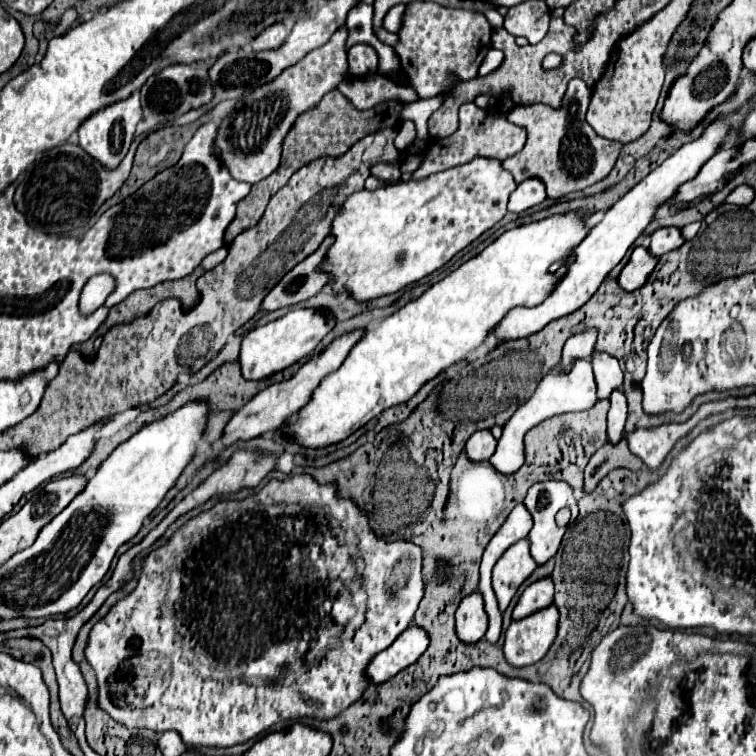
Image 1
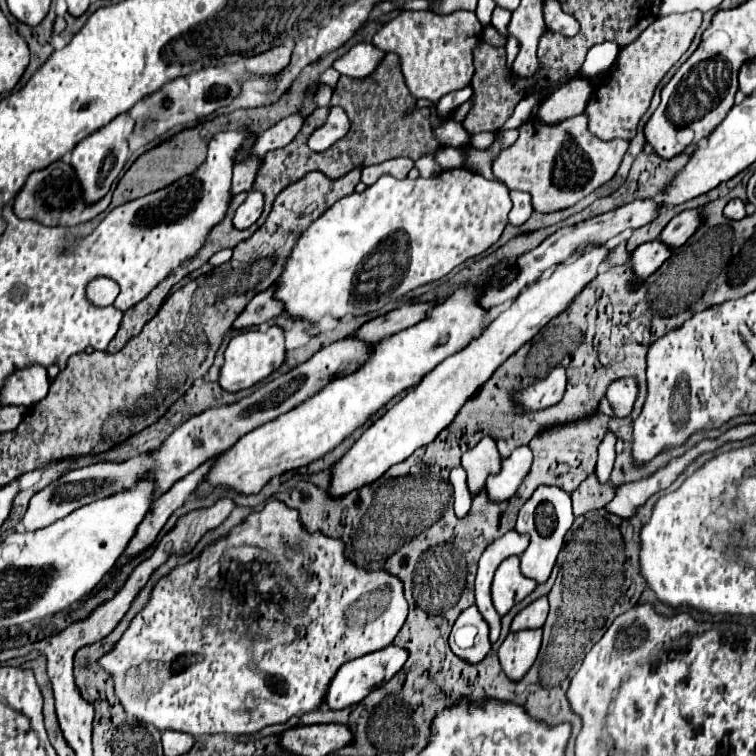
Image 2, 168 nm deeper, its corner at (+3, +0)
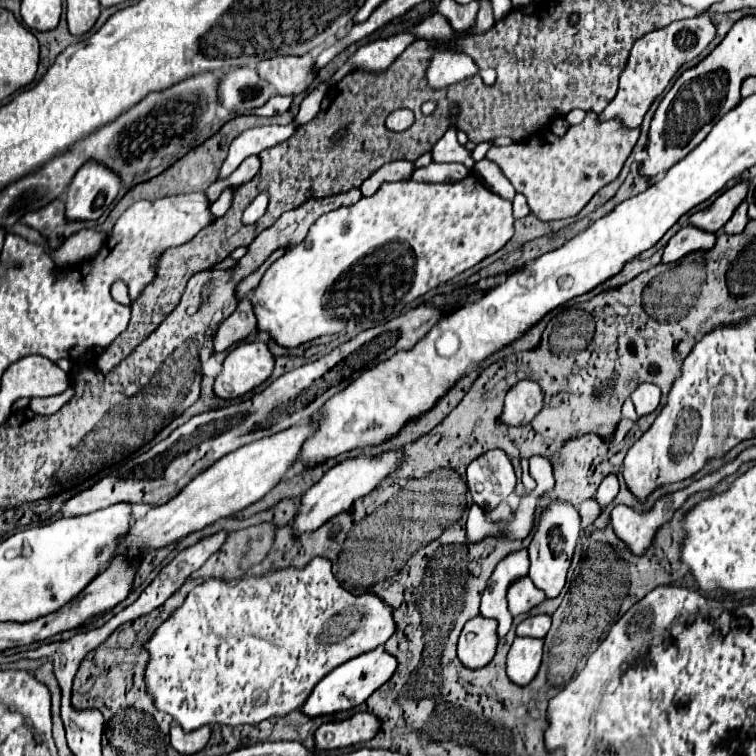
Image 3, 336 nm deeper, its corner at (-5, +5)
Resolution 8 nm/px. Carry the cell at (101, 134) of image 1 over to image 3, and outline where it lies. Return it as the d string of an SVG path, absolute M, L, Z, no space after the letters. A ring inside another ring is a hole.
M89 159L75 173L65 195L67 219L99 219L117 197L119 187L121 177L115 171L109 171L103 163Z

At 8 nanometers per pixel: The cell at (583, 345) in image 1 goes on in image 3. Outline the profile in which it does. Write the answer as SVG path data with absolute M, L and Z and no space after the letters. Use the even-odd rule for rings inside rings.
M523 379L515 383L505 397L503 407L503 423L507 425L527 425L543 407L545 395L541 395L541 387L531 379Z

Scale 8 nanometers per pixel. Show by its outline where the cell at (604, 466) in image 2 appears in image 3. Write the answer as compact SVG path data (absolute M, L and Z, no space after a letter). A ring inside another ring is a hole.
M605 475L605 479L601 481L599 489L597 489L597 501L601 505L601 509L607 509L613 501L613 497L617 495L619 491L619 481L617 481L617 475Z

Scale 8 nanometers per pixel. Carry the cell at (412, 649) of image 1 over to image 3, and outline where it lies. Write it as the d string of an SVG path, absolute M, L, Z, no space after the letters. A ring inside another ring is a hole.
M383 647L359 655L357 659L349 659L347 663L343 663L341 667L337 667L333 673L325 675L325 679L317 683L317 687L313 689L313 693L309 695L301 711L307 713L309 717L317 717L317 715L329 715L337 711L347 711L355 705L361 705L375 689L379 689L385 681L391 679L395 669L397 669L397 659L389 655Z

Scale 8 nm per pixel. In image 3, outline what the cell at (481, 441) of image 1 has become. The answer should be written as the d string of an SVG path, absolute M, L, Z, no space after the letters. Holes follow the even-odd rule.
M493 449L473 459L467 467L467 485L473 501L483 509L495 509L515 487L515 469L511 459Z

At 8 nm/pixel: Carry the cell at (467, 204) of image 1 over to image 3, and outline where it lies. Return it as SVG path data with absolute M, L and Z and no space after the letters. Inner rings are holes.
M469 173L465 179L461 181L455 181L455 183L417 183L413 179L405 179L405 181L393 181L393 183L383 183L375 195L371 197L361 197L355 205L349 205L349 207L339 207L339 209L333 209L325 215L321 215L321 219L317 219L313 223L313 227L309 229L307 237L287 249L287 253L283 257L279 257L263 275L261 283L257 285L255 289L255 295L251 297L251 303L253 303L253 309L255 309L255 315L257 315L257 329L259 331L269 331L271 339L275 339L279 345L283 347L297 347L305 341L311 341L315 337L321 337L321 335L333 335L333 333L339 333L347 327L349 321L353 323L383 323L383 321L389 321L397 315L403 313L403 309L407 307L407 303L411 303L413 299L425 295L429 289L437 287L439 283L445 283L449 279L453 279L455 275L463 273L465 269L477 265L481 259L493 255L495 251L499 251L513 235L513 205L509 199L503 199L499 197L497 193L489 191L473 173Z

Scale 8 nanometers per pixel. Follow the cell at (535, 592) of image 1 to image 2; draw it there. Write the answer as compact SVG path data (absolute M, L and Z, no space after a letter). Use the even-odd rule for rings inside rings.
M539 598L533 604L529 604L525 610L521 610L513 624L511 624L511 632L519 632L519 630L533 630L533 628L541 628L545 624L547 618L547 610L549 610L549 602L547 598Z

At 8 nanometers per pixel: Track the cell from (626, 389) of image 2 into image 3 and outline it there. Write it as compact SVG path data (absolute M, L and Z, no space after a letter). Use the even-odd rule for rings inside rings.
M641 383L633 393L631 393L631 401L635 403L637 415L647 415L651 411L657 409L659 401L661 401L661 389L653 383Z

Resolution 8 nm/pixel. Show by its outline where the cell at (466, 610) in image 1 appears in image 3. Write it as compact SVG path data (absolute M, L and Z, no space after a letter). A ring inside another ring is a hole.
M475 615L473 619L469 619L469 623L465 623L463 631L473 631L477 633L477 637L471 643L459 643L457 655L461 663L469 669L479 669L487 665L497 649L497 621L485 619L483 615Z

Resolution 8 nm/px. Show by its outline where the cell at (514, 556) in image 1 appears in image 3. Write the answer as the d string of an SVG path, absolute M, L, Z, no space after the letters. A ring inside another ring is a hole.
M527 575L525 579L517 579L517 583L513 583L513 587L509 587L507 591L507 603L513 617L527 613L531 607L541 603L543 599L545 599L545 593L537 589Z

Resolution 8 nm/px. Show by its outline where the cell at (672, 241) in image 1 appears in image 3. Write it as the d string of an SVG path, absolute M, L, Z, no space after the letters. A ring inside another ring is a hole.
M739 183L739 185L731 187L731 189L727 189L723 195L719 195L713 201L713 205L709 205L707 209L695 211L689 217L689 223L693 227L703 229L703 231L717 233L727 223L727 219L733 215L737 205L745 199L745 195L747 195L747 183Z

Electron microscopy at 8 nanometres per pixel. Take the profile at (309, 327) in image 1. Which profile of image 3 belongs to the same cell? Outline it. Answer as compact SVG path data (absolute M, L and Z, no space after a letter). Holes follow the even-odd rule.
M265 341L241 343L225 357L223 371L215 379L215 395L223 399L241 397L267 381L273 367L275 357Z

